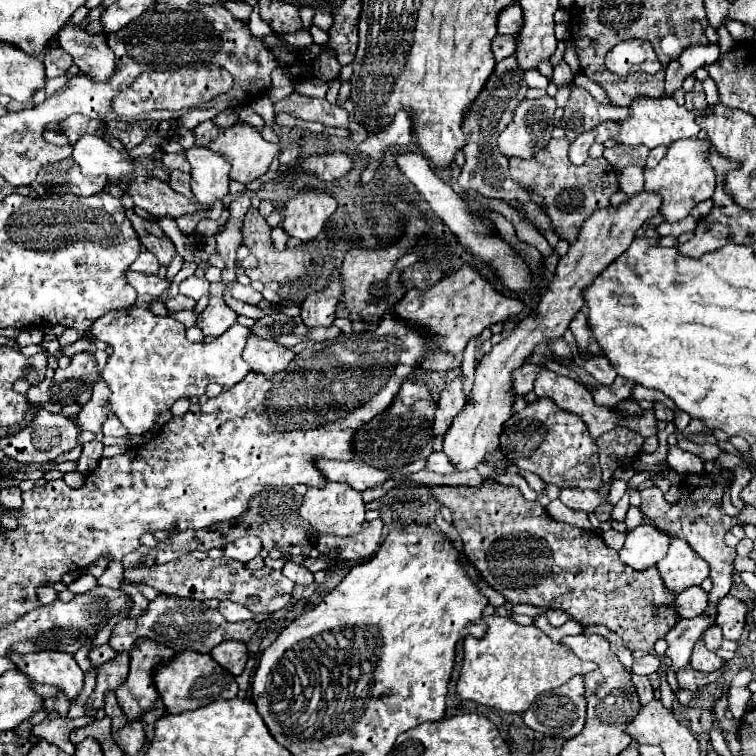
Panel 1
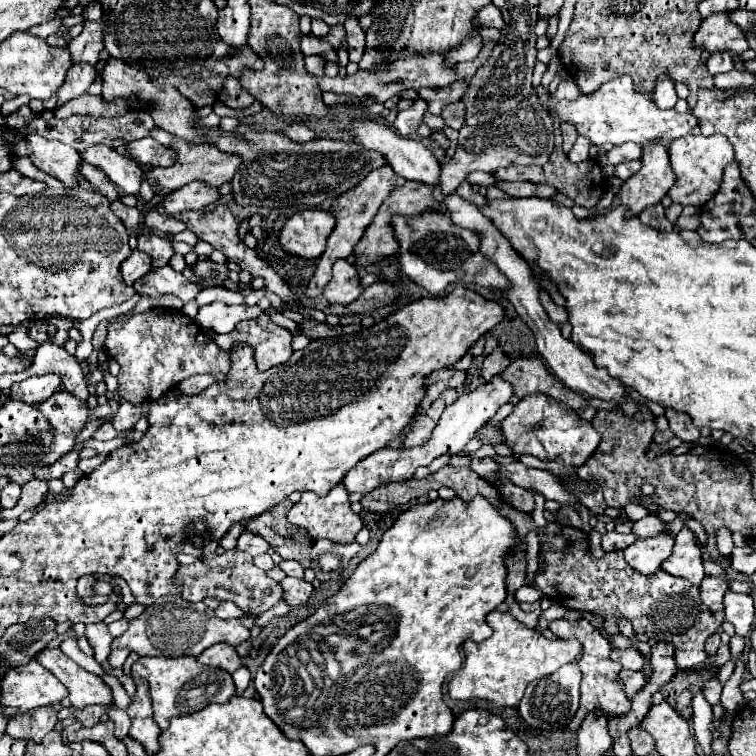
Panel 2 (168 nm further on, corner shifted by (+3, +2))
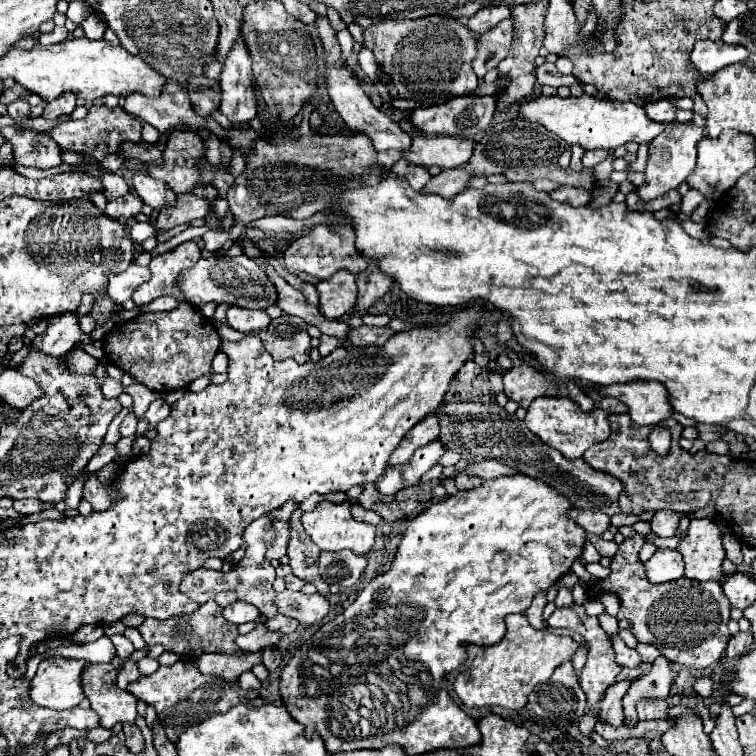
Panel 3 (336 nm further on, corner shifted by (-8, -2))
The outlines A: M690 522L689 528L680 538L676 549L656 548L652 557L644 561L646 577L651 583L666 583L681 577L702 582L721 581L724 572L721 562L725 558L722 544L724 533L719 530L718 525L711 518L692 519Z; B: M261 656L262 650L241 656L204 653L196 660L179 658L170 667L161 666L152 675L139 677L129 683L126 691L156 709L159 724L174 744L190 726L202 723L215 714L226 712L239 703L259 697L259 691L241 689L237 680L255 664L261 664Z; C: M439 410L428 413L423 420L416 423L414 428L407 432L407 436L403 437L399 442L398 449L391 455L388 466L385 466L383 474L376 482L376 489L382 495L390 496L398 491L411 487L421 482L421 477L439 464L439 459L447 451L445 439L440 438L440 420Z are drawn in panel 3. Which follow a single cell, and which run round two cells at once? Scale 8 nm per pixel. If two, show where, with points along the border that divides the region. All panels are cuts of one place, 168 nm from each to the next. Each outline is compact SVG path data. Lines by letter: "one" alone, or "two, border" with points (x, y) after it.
A: two, border (676, 548), (682, 557), (684, 576)
B: two, border (195, 660), (194, 663), (203, 673), (236, 681)
C: two, border (439, 438), (420, 446), (406, 462), (389, 465)

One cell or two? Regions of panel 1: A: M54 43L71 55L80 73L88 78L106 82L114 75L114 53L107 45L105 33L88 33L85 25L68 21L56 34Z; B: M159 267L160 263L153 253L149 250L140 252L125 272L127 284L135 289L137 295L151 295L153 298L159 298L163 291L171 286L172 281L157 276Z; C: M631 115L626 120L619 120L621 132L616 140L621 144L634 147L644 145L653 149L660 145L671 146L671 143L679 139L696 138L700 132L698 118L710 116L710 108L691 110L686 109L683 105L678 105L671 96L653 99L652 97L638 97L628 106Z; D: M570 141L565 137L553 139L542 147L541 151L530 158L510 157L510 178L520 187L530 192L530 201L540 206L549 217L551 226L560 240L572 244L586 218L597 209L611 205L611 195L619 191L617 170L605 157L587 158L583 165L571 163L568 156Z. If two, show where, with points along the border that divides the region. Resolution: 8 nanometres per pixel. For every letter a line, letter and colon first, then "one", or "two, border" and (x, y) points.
A: one
B: two, border (128, 270), (145, 274), (156, 274)
C: one
D: one

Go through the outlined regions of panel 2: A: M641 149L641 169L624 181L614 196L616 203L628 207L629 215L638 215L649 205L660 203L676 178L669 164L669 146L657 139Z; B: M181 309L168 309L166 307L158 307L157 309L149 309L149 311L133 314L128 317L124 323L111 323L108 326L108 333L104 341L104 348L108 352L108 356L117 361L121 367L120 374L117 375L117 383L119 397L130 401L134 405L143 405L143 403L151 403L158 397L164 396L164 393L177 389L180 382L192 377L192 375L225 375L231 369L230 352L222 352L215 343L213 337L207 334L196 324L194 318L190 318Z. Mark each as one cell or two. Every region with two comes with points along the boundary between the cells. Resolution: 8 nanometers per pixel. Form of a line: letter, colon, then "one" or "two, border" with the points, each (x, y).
A: one
B: one

